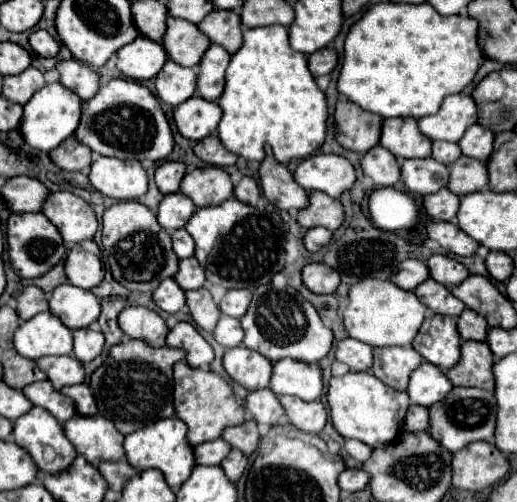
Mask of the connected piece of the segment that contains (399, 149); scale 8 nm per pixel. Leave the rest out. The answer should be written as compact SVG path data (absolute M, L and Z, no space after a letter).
M386 118L382 124L380 144L398 160L431 155L432 142L420 134L414 118Z

